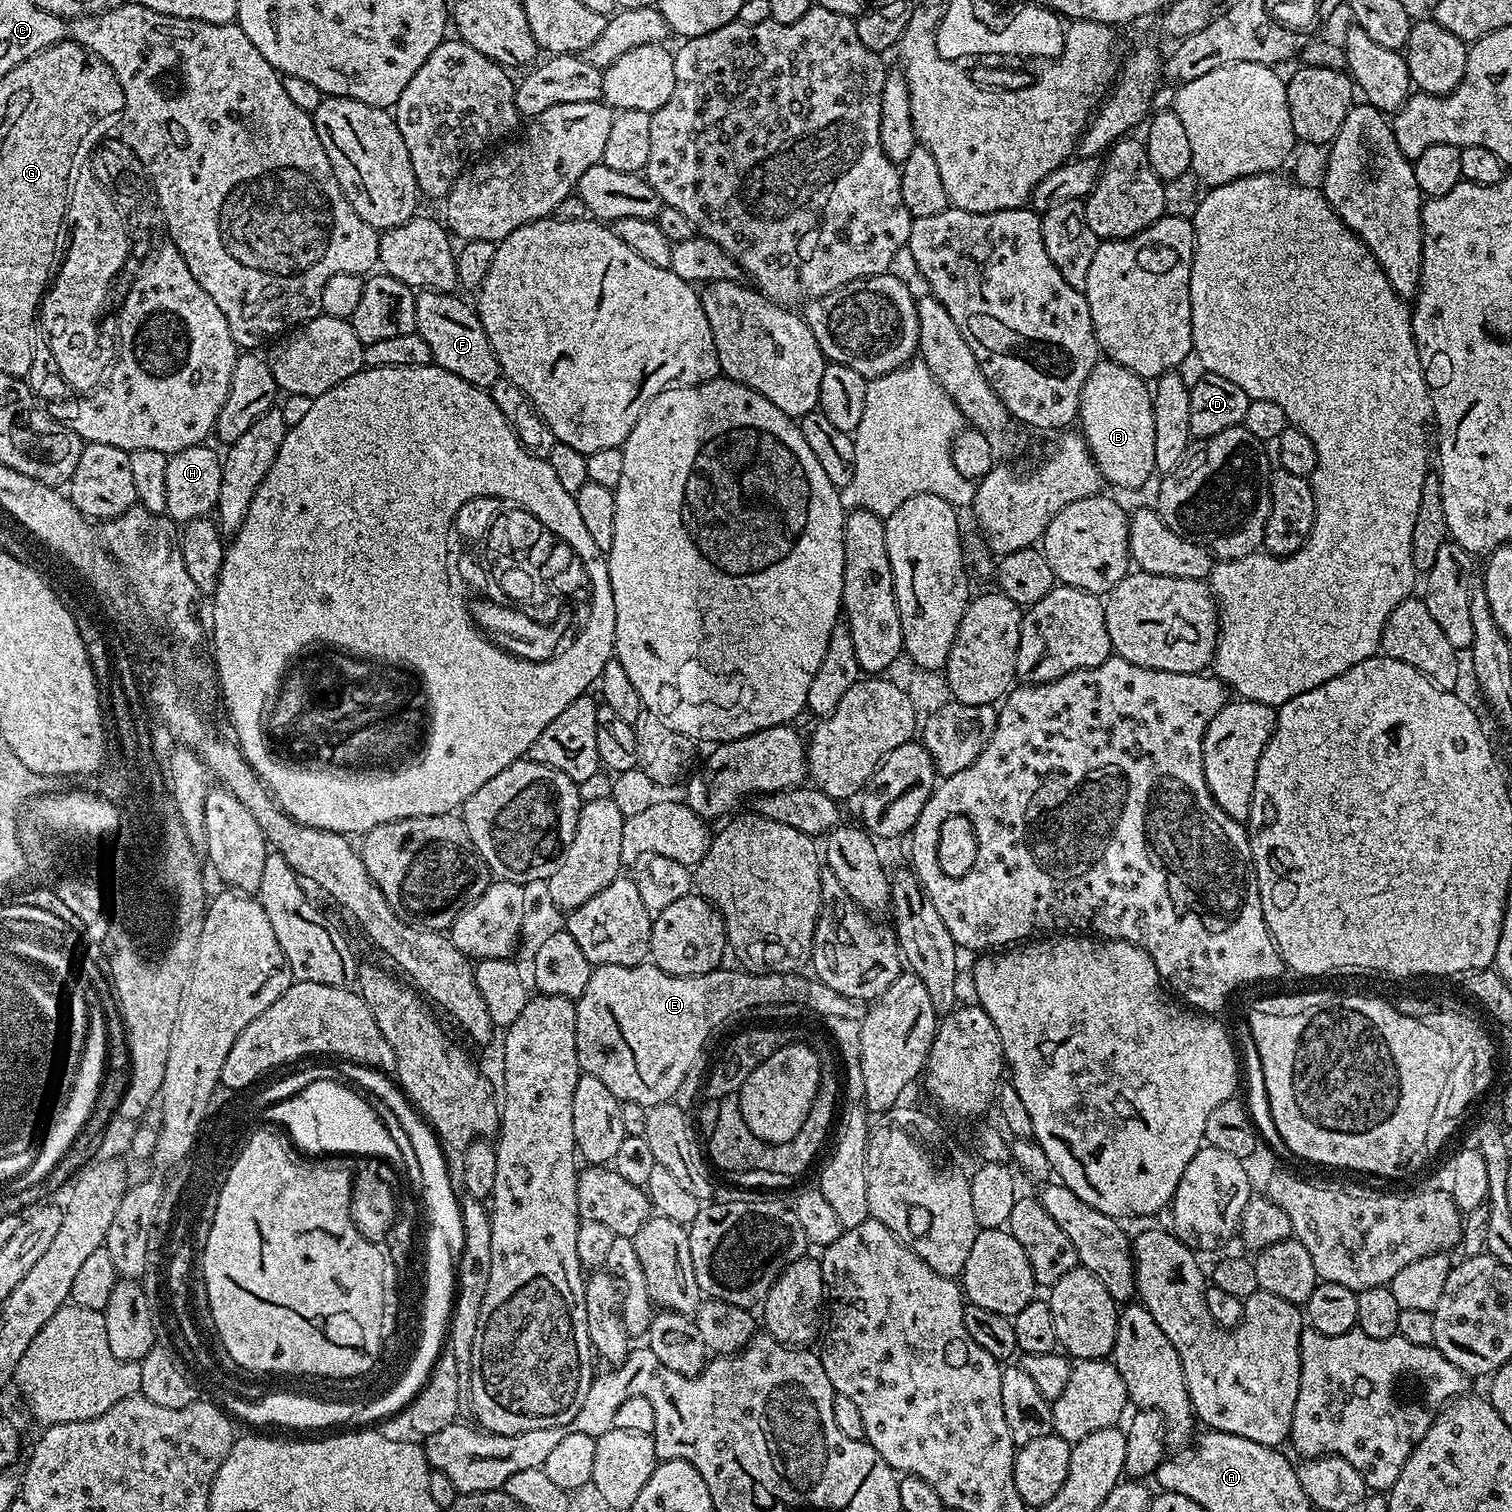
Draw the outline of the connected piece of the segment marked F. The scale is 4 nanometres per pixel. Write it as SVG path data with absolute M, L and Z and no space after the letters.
M420 290L416 292L416 331L430 346L432 359L440 368L458 374L475 388L491 389L494 381L501 379L500 363L482 330L482 322L471 303L459 300L459 295L451 292L433 292Z

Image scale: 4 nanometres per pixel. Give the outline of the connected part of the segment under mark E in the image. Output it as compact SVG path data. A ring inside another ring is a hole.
M651 962L635 964L634 966L610 966L609 964L601 964L593 967L590 974L590 982L586 982L586 990L582 990L582 994L575 1001L576 1005L576 1049L578 1050L578 1062L583 1075L598 1078L598 1082L602 1082L602 1086L606 1086L606 1090L610 1090L610 1094L614 1094L617 1100L626 1102L638 1102L642 1107L650 1109L655 1104L667 1104L675 1097L678 1090L678 1082L682 1082L682 1078L686 1078L686 1070L690 1070L696 1063L696 1059L700 1056L700 1051L704 1048L704 1043L712 1036L712 1031L719 1024L727 1022L731 1016L736 1016L739 1012L744 1012L747 1008L764 1008L767 1004L796 1004L801 1000L808 1008L813 1008L820 1016L833 1016L836 1020L853 1020L859 1022L864 1019L868 1013L869 1005L863 1000L855 1000L854 998L846 998L842 994L838 994L838 990L830 990L830 986L826 986L821 980L809 978L803 980L802 977L796 976L795 971L777 972L775 970L765 971L765 976L755 976L752 970L744 970L748 972L735 972L732 968L721 966L712 972L707 972L701 976L671 976L662 970L658 970L658 966Z

